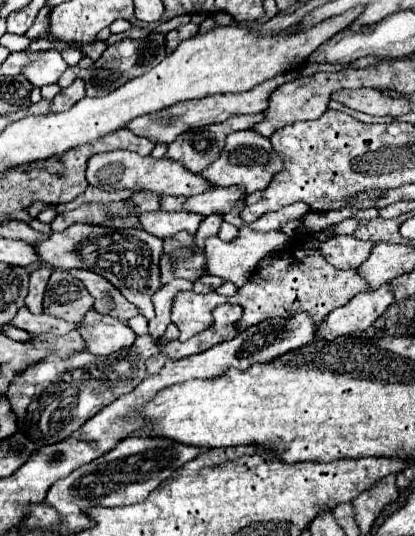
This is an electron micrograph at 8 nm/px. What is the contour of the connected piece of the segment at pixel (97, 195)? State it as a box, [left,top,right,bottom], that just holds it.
[54,186,132,212]

